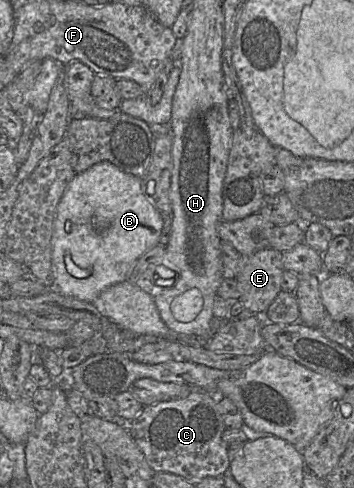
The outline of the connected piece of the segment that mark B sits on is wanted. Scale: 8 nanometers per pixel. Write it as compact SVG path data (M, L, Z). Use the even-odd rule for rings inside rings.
M108 161L99 162L75 174L58 203L53 222L51 260L54 289L65 296L94 302L103 290L128 279L134 263L159 244L162 226L160 212L148 200L148 194L142 192L142 178L123 172ZM96 218L107 220L108 227L104 231L95 230Z

